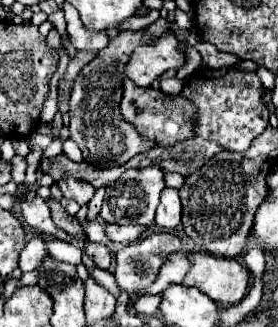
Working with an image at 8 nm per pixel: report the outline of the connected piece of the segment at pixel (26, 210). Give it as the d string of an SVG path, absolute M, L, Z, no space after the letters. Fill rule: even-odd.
M34 197L34 199L30 199L30 201L24 199L24 201L20 203L20 209L22 209L24 221L26 221L30 227L38 229L40 233L48 233L48 235L52 235L52 237L56 237L56 239L60 239L60 241L66 241L66 243L78 247L78 249L82 251L82 261L84 261L84 265L86 265L88 269L98 269L98 265L94 263L94 259L90 259L90 257L86 255L86 243L80 241L80 239L74 239L74 237L66 235L62 229L58 229L58 227L52 223L52 219L50 219L50 209L48 209L48 205L46 205L46 199L42 199L42 197Z

